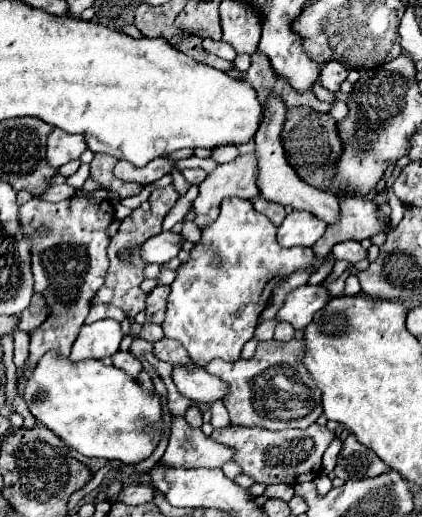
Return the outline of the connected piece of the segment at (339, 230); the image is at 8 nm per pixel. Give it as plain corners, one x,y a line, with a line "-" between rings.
337,195
339,197
339,223
327,225
323,237
313,245
315,255
325,257
331,253
331,247
339,241
355,239
363,241
373,237
379,231
387,231
387,223
381,223
375,213
375,203
365,201
355,195

